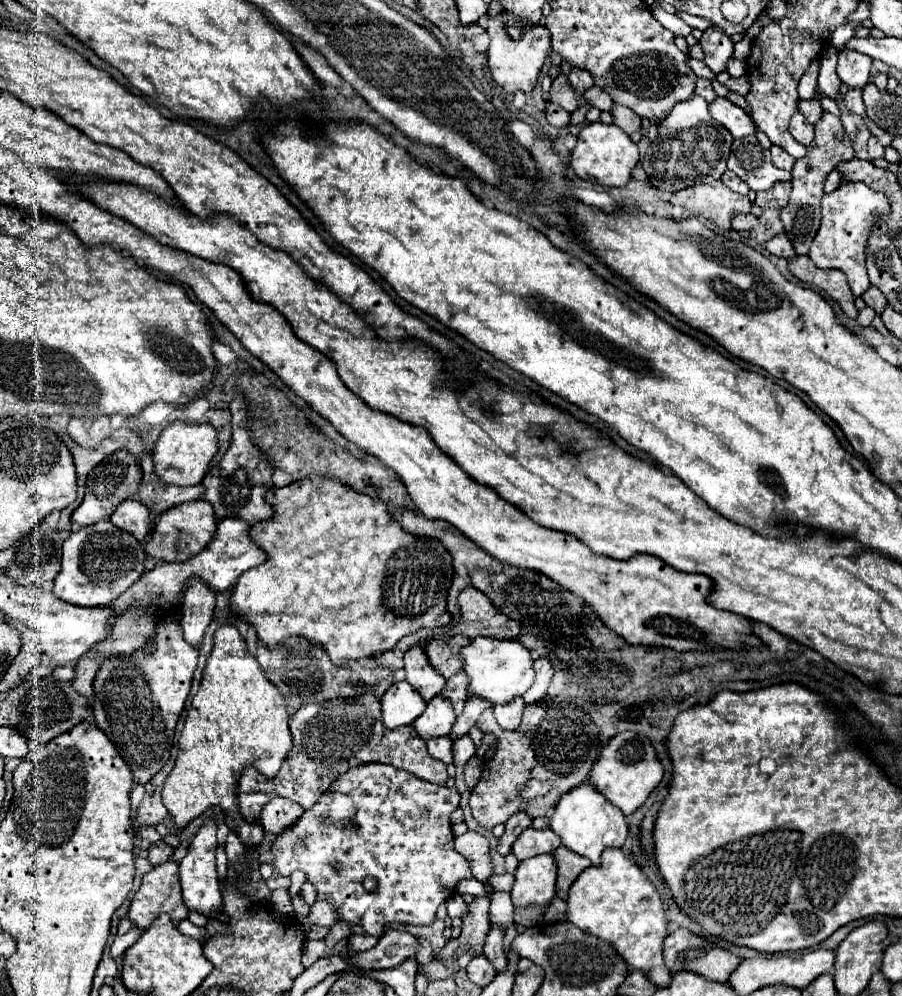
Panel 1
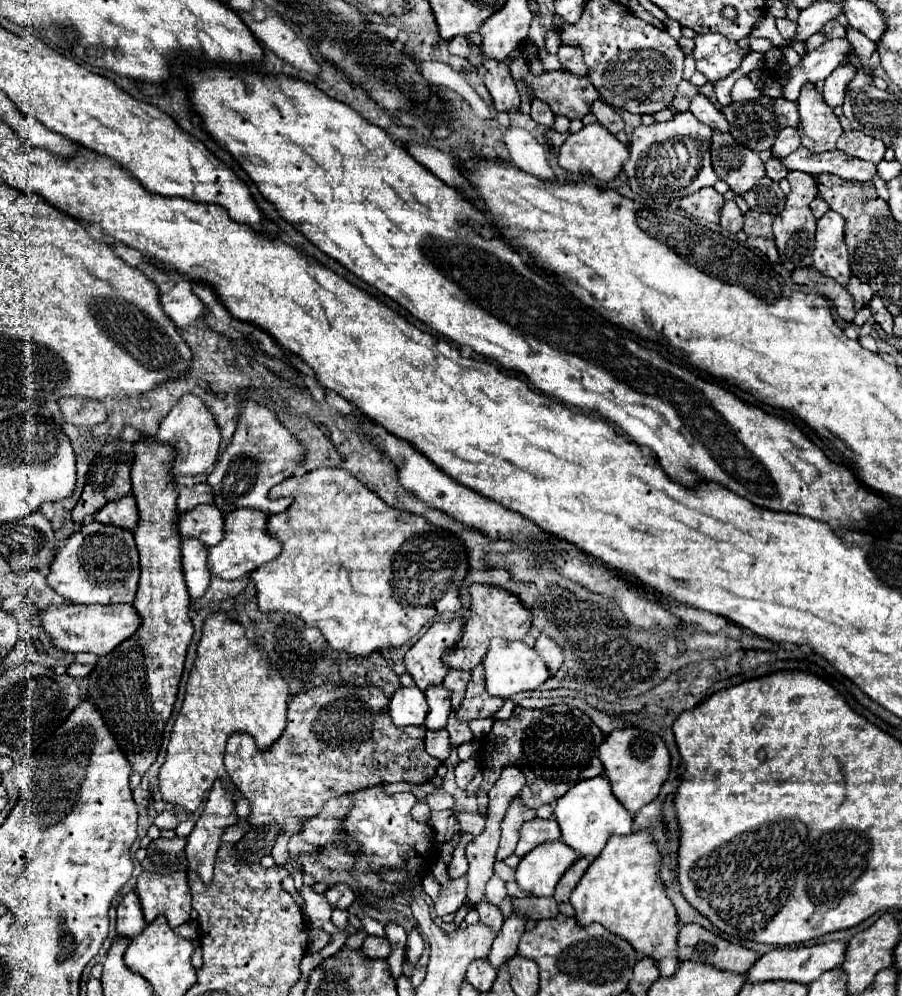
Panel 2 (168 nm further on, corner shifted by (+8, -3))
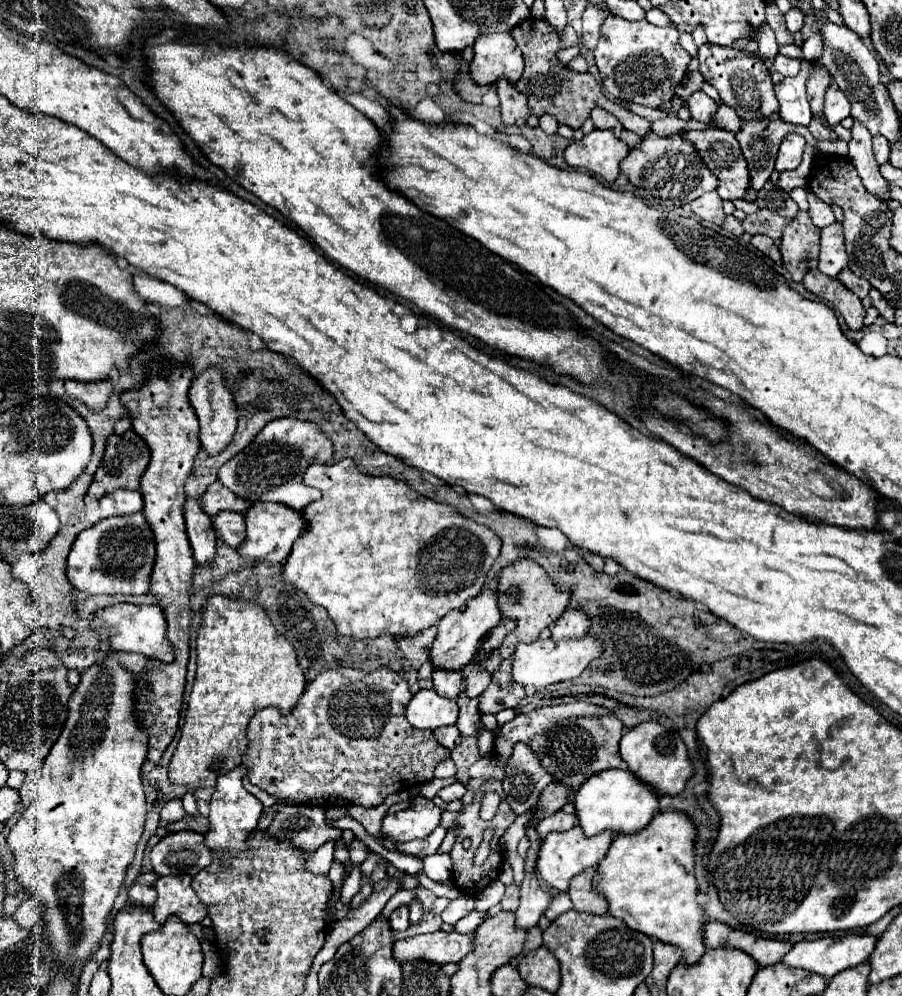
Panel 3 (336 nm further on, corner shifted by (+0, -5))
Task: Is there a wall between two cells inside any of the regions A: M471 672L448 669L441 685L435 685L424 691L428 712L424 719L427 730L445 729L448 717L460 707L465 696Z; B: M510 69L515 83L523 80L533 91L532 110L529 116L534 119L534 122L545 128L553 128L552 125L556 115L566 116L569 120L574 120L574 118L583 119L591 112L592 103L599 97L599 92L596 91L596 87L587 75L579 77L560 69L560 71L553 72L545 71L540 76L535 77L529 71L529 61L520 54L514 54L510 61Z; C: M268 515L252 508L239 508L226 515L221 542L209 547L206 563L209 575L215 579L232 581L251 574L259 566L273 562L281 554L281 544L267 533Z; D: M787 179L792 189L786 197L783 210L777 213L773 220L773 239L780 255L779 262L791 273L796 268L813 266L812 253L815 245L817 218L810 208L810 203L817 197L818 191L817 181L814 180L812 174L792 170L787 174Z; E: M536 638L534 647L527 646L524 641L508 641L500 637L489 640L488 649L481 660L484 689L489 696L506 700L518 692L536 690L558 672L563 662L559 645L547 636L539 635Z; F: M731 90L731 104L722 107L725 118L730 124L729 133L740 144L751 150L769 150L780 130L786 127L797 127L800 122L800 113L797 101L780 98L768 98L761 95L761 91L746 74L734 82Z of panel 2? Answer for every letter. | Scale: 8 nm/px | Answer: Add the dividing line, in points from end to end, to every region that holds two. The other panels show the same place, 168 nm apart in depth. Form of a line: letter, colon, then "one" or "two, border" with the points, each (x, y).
A: two, border (440, 685), (448, 691), (453, 711)
B: two, border (533, 98), (538, 97), (545, 101), (555, 115)
C: one
D: one
E: two, border (533, 647), (543, 662), (549, 676)
F: two, border (762, 95), (756, 99), (731, 102)

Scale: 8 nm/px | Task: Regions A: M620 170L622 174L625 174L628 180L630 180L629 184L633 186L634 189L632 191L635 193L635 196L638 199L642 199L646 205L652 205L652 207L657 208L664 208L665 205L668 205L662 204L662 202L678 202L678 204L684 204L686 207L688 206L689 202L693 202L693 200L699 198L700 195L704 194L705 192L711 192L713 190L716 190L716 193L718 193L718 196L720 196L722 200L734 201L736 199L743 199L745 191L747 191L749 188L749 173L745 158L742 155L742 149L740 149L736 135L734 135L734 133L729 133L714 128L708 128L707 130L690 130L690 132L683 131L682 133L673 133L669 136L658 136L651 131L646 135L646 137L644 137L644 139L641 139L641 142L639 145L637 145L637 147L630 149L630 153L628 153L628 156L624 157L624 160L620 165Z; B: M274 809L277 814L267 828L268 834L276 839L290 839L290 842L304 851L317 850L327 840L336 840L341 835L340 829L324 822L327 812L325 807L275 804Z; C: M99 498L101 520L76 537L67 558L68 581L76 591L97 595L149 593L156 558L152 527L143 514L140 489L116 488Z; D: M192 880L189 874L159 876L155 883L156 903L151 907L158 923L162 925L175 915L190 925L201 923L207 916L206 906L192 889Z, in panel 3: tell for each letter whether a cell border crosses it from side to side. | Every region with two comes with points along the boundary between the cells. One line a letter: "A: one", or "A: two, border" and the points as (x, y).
A: two, border (681, 133), (681, 136), (691, 145), (705, 167), (717, 179), (718, 185), (716, 190)
B: one
C: two, border (142, 511), (137, 510), (131, 514), (112, 515), (102, 519)
D: one

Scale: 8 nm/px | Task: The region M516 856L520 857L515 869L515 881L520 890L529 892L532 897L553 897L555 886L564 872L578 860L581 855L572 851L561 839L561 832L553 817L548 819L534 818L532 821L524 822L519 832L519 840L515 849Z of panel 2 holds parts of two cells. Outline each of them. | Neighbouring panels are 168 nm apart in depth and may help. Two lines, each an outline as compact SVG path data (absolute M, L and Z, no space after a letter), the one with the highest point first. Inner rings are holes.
M553 817L548 819L534 818L532 821L524 822L519 832L519 840L515 853L520 859L528 852L544 844L544 842L555 842L561 840L561 832Z
M562 839L544 842L520 860L515 869L516 884L532 897L553 897L561 876L580 857Z

